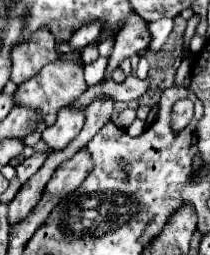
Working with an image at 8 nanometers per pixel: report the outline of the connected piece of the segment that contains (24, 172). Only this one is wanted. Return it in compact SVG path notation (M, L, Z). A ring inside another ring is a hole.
M33 153L21 165L17 165L17 177L21 179L21 183L25 183L31 175L35 175L45 159L47 159L47 153Z

